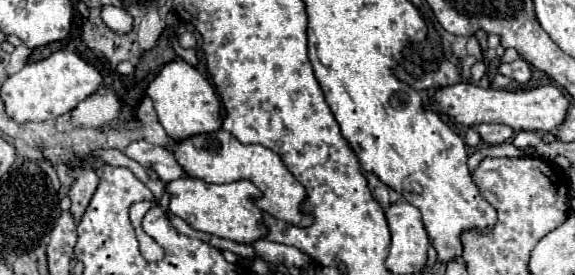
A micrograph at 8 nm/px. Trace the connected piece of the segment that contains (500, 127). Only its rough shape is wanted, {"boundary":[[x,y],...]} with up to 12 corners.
{"boundary":[[479,124],[477,132],[487,144],[503,144],[513,138],[505,124]]}

